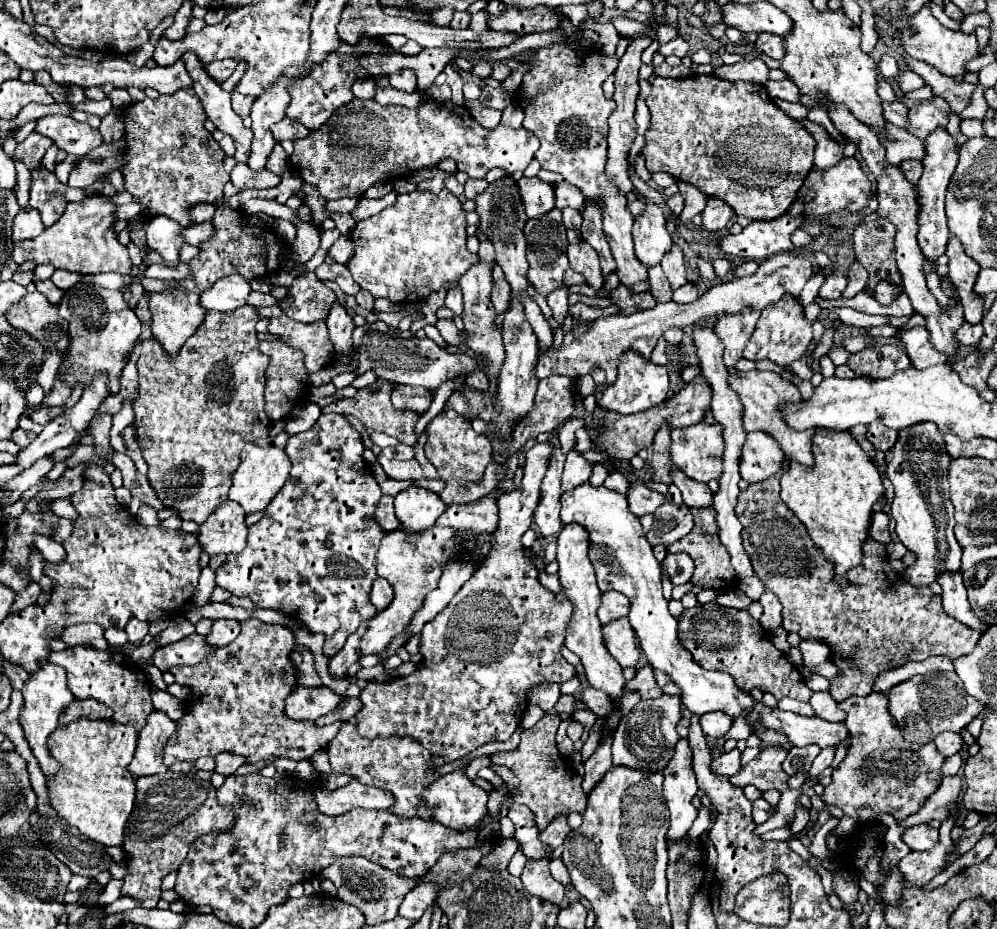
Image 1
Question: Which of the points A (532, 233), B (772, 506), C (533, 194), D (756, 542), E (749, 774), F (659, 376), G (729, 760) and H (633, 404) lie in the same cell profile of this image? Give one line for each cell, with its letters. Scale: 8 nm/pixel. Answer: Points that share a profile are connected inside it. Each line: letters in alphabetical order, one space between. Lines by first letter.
A
B D
C
E
F H
G

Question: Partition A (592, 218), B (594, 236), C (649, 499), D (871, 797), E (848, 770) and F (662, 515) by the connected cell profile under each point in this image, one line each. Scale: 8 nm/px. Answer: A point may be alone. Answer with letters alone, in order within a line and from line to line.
A B
C
D E
F

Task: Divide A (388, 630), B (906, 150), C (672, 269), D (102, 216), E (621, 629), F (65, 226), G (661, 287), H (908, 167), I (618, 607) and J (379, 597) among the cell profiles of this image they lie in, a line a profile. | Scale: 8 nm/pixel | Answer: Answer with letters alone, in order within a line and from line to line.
A
B
C
D F
E
G
H
I
J

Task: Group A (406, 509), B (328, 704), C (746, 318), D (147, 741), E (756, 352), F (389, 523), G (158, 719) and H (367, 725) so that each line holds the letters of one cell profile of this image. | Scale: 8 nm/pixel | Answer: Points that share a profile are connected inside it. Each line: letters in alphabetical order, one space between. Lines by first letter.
A
B
C
D G
E
F
H

